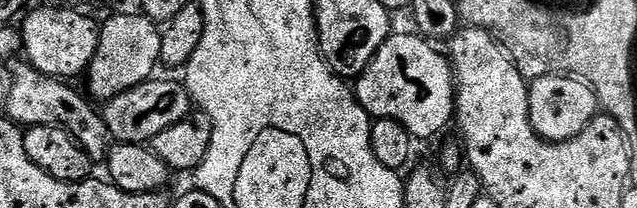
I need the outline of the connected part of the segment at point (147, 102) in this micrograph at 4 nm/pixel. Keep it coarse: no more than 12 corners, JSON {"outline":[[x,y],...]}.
{"outline":[[151,77],[101,108],[115,144],[149,145],[184,121],[181,82]]}

